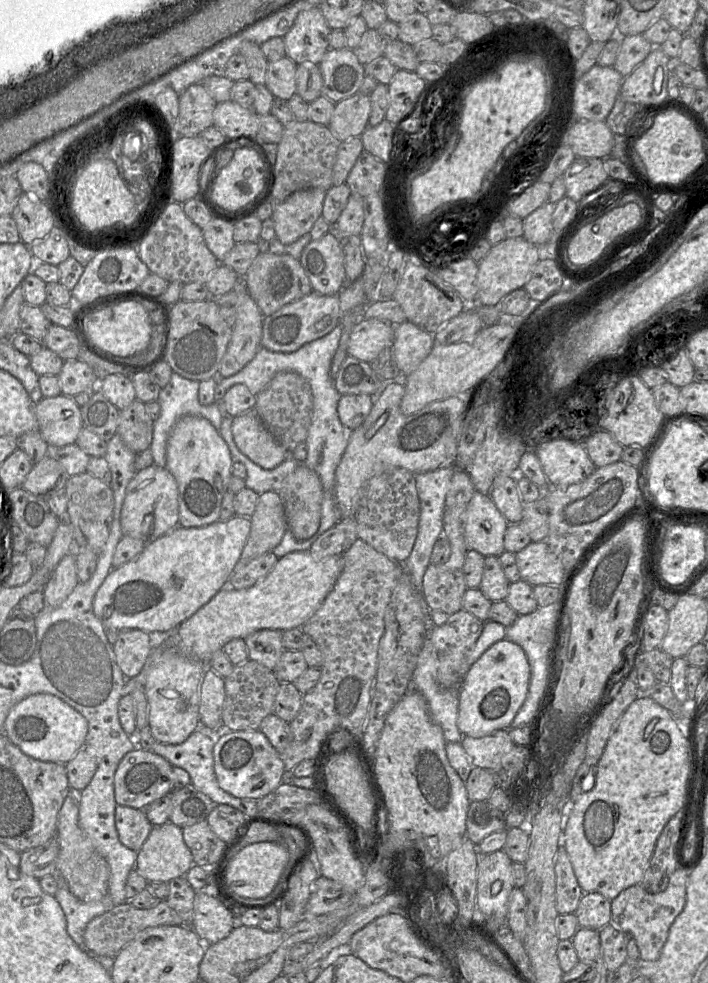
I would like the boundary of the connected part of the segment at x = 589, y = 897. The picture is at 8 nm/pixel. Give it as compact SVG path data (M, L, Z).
M598 892L583 893L575 915L579 927L599 931L612 921L611 901Z

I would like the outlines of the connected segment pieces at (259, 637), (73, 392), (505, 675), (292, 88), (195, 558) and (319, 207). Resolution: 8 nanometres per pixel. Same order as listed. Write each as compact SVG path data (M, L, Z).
M271 629L257 630L244 640L250 660L256 661L270 670L275 669L285 651L282 643L282 631Z
M78 359L64 361L58 379L61 394L69 397L74 397L87 388L96 387L98 384L93 369Z
M505 637L490 646L470 667L459 688L457 727L462 735L481 738L498 730L509 730L515 715L526 699L529 681L529 661L518 644Z
M287 56L268 62L265 86L276 99L288 101L296 94L297 64Z
M239 515L203 527L177 526L147 543L134 559L110 571L95 594L94 614L103 625L118 630L175 631L229 581L250 528L251 517Z
M302 189L275 203L271 219L282 244L292 244L310 232L322 214L325 194L322 189Z

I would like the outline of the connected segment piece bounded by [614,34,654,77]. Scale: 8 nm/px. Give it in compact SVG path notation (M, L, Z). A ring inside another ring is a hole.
M643 34L621 37L621 46L615 69L623 76L628 76L641 64L654 46L646 40Z

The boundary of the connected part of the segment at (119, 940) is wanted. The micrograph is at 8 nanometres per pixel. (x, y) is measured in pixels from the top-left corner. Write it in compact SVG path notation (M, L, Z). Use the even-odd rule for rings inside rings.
M126 901L89 921L84 931L84 944L97 955L115 958L140 931L163 925L183 925L182 918L166 901L159 901L148 909L137 909Z

